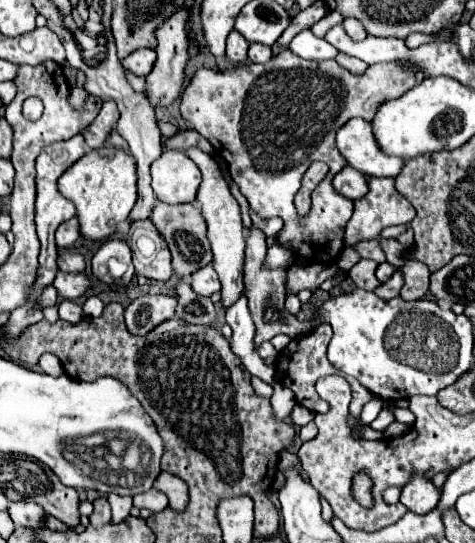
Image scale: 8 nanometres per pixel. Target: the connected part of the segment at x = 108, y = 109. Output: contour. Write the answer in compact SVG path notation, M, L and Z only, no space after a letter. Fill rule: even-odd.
M104 102L98 116L94 118L94 122L86 128L84 132L84 138L86 138L86 144L90 148L100 148L106 144L106 138L110 136L112 132L112 126L116 124L118 120L118 110L112 102Z

